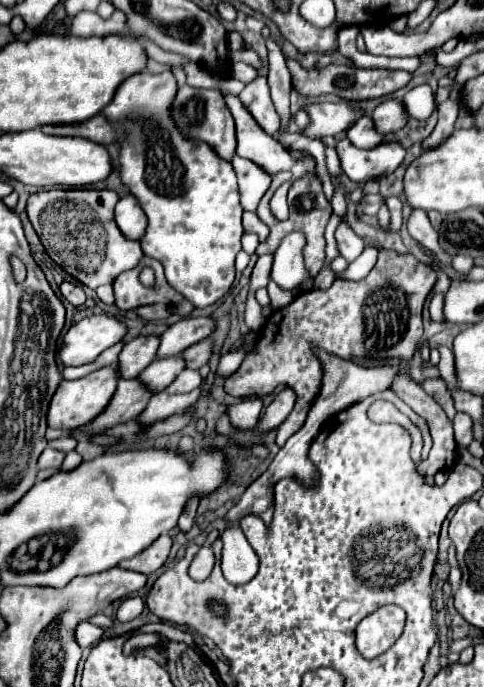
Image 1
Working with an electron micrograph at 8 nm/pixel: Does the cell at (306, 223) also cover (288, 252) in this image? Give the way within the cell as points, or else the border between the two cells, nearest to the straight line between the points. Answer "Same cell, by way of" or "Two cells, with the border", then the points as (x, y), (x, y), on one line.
Two cells, with the border (274, 255), (280, 247), (282, 240), (288, 234), (297, 231), (302, 232), (306, 236), (304, 264), (312, 278)

